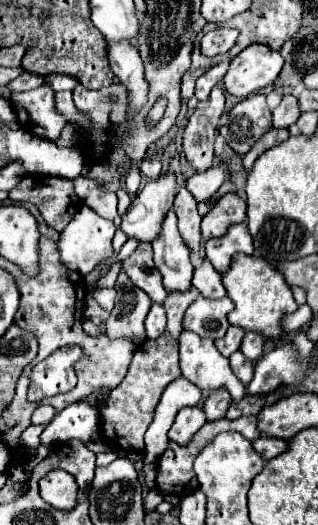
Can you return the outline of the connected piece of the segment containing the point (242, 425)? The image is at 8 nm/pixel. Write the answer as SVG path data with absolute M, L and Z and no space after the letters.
M241 416L237 420L227 420L227 418L221 418L221 420L215 420L215 422L207 422L195 436L193 440L187 444L187 446L179 446L175 442L169 442L167 450L159 456L159 462L157 462L157 488L163 492L163 494L175 494L175 496L187 496L191 492L197 490L197 478L195 478L195 472L193 472L193 460L195 456L199 454L199 448L205 446L209 440L213 440L217 434L221 432L227 432L227 430L233 430L233 432L239 432L243 434L247 440L255 440L259 438L261 434L257 432L257 418L255 416Z

